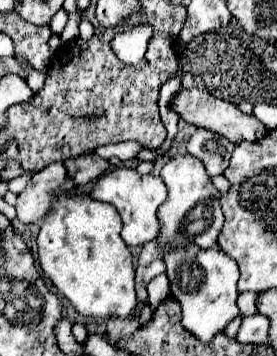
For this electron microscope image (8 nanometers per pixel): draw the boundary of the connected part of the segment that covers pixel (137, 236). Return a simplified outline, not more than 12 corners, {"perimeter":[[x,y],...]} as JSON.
{"perimeter":[[108,170],[90,196],[118,210],[122,240],[158,234],[166,186],[156,174]]}

